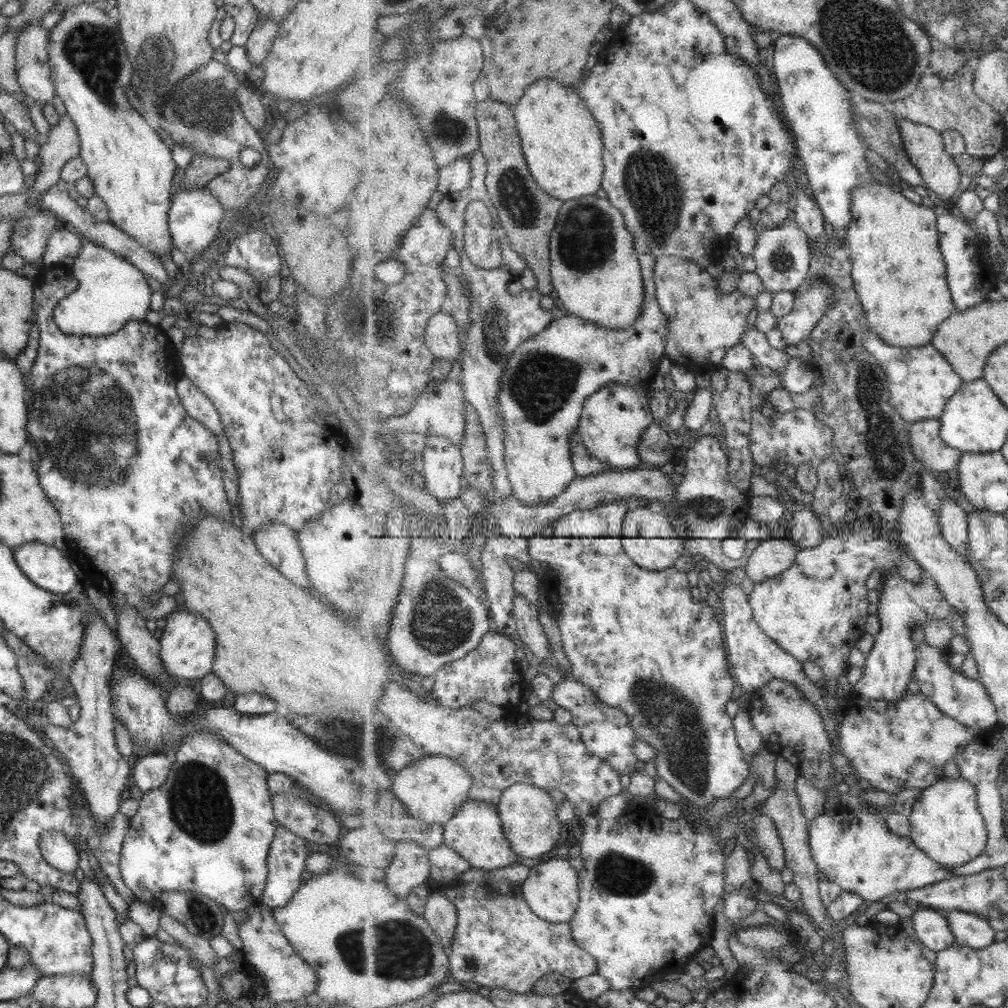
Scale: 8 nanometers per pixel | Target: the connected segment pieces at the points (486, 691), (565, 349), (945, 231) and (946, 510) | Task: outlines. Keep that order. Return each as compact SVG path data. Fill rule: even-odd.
M491 631L487 633L479 646L472 650L466 657L458 661L450 662L443 666L433 677L434 687L430 693L435 704L459 709L464 706L472 706L479 699L487 699L487 702L502 706L506 709L517 708L523 702L523 692L531 692L530 683L525 682L522 671L519 669L517 656L517 644L513 637Z
M638 253L638 259L642 263L646 297L642 316L634 325L623 330L613 330L567 313L551 321L542 333L519 345L508 362L498 396L500 415L506 428L506 466L515 497L529 507L553 501L577 478L571 460L569 436L575 430L580 432L586 400L610 383L626 383L646 389L658 373L657 366L661 356L665 356L667 335L670 334L670 318L667 318L658 303L654 275L656 256Z
M951 211L939 215L939 233L944 261L947 262L948 283L957 310L971 309L989 300L989 293L997 288L999 274L995 266L987 261L984 240L974 225L957 212Z
M945 498L942 513L938 514L944 539L968 559L968 540L972 535L968 526L968 513L953 500Z

